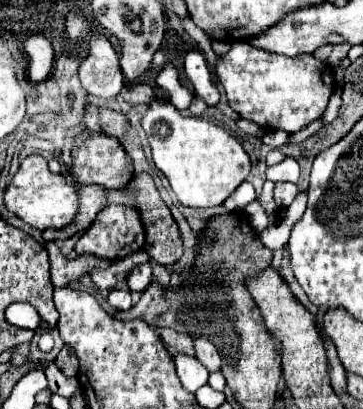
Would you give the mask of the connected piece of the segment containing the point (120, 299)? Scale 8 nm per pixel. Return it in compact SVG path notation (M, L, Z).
M111 289L111 293L109 293L109 305L113 307L113 309L131 309L131 293L127 291L127 289Z

